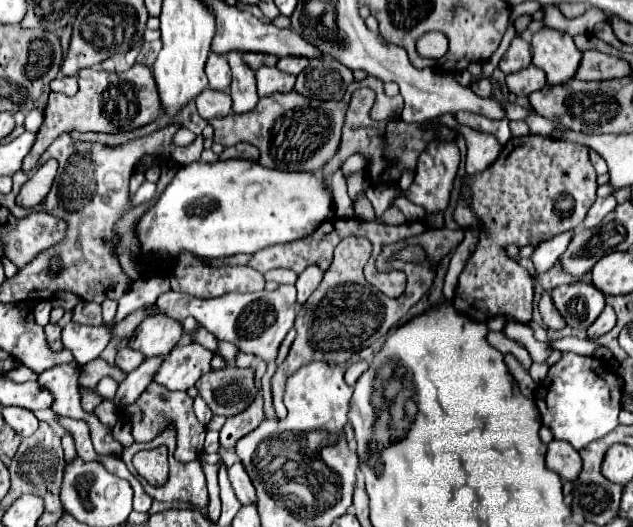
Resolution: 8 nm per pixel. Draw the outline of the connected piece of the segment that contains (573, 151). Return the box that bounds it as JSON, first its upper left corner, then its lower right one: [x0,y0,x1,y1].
[454,134,596,322]

